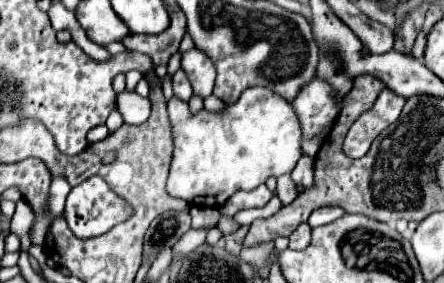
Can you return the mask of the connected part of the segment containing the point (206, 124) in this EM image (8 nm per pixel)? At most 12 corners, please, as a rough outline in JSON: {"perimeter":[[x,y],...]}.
{"perimeter":[[262,86],[220,112],[172,96],[166,190],[222,206],[300,160],[292,106]]}

